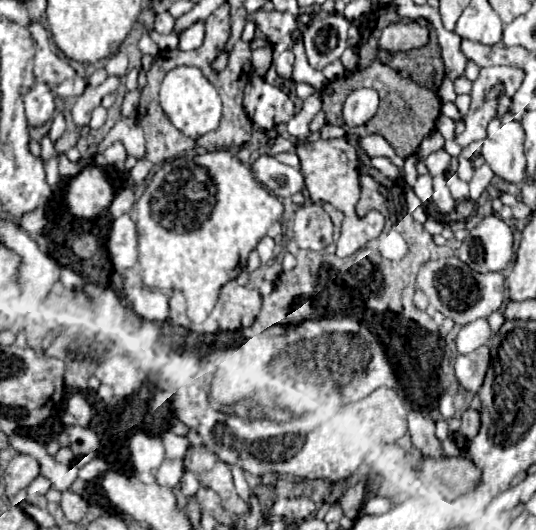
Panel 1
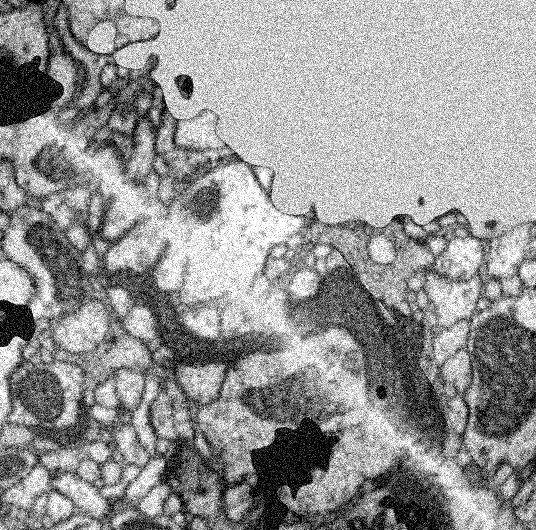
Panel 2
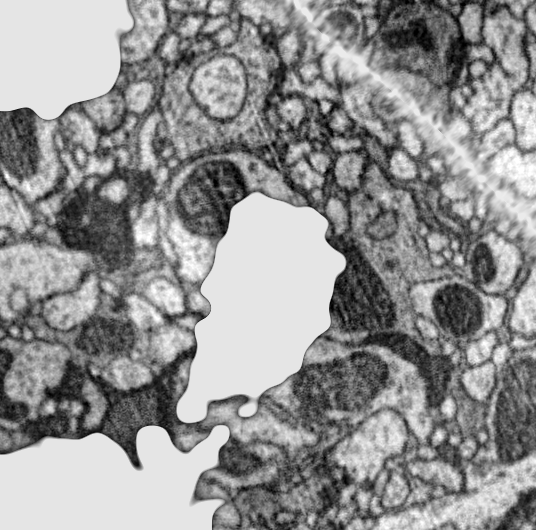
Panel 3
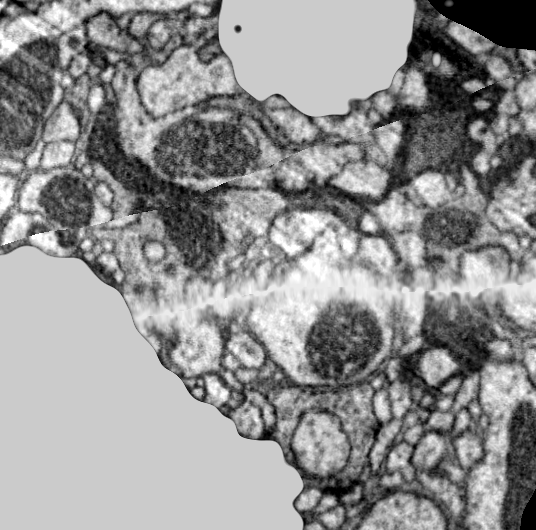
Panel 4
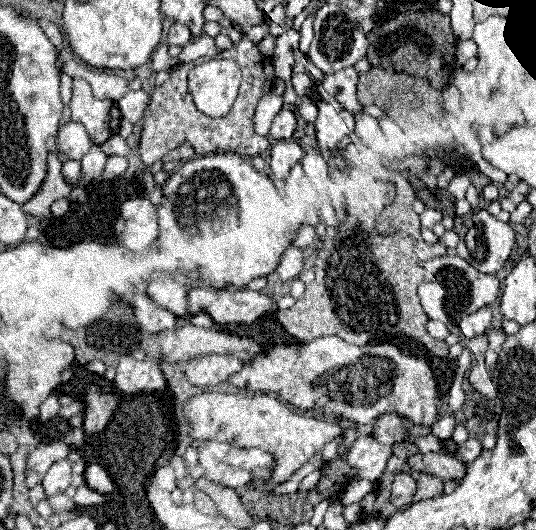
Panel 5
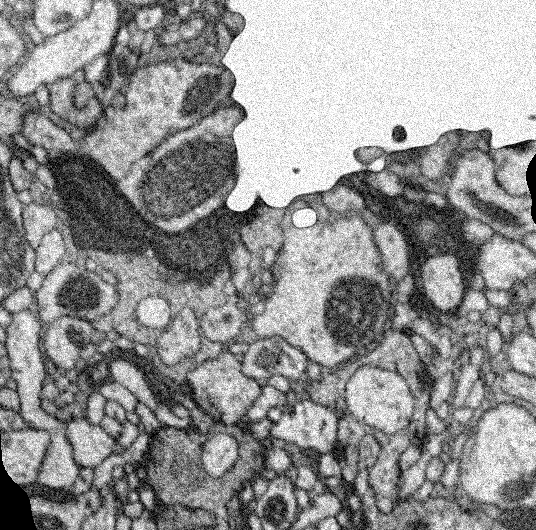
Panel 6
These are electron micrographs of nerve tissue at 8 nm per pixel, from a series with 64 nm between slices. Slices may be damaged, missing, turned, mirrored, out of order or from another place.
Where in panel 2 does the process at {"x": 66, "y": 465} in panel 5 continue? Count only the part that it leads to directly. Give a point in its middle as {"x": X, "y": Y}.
{"x": 61, "y": 509}

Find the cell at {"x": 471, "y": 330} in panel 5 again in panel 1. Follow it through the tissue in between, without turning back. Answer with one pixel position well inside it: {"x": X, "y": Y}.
{"x": 477, "y": 334}

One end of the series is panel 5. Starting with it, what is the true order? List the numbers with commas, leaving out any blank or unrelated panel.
5, 3, 4, 1, 6, 2

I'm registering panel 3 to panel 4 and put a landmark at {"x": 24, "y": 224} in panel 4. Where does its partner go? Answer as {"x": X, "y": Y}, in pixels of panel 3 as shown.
{"x": 499, "y": 280}

